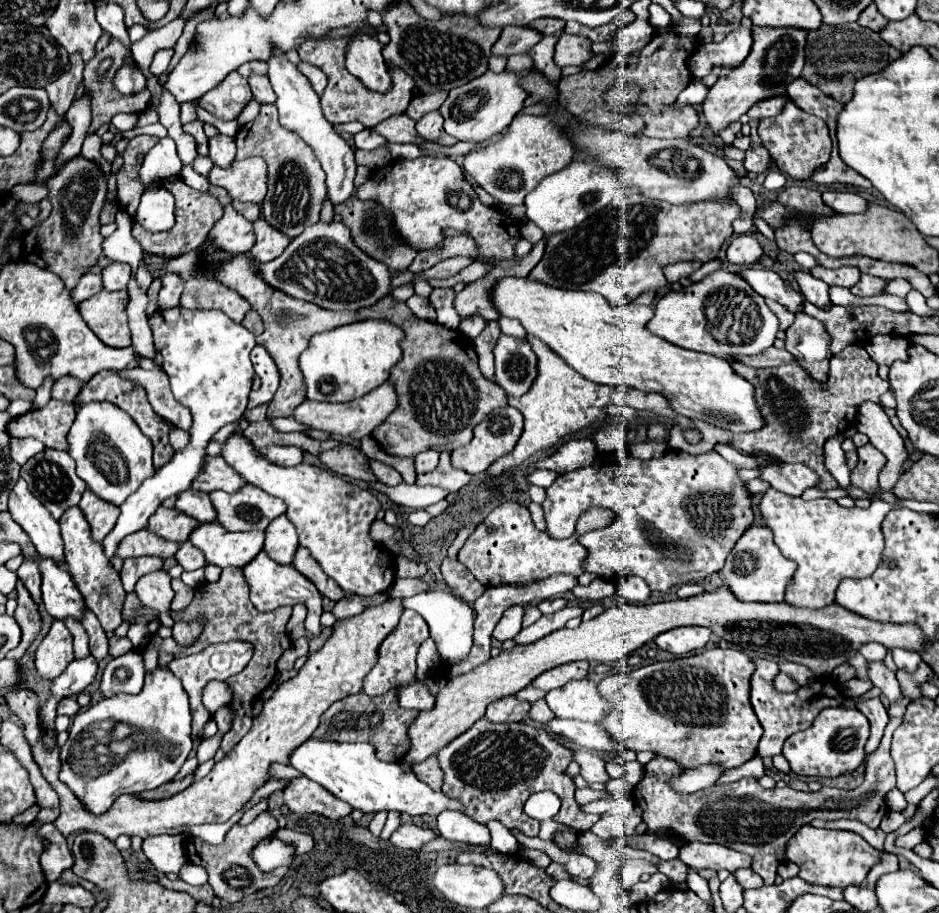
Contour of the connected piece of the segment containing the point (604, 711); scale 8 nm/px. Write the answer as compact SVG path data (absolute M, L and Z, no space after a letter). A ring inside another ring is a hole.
M575 680L563 688L555 688L547 692L545 702L557 718L601 722L611 714L611 704L599 696L597 684L591 680Z

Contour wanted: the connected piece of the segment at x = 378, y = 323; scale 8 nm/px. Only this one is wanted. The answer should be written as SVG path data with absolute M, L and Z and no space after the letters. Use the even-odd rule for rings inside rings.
M365 320L365 322L355 322L347 326L339 326L329 332L315 334L309 342L309 348L299 356L299 370L303 374L303 382L307 388L307 398L317 400L317 402L349 402L355 398L365 396L373 388L381 386L385 382L385 372L391 372L391 368L401 360L401 338L405 334L399 332L395 324L389 324L385 320ZM321 382L331 382L335 390L327 396L321 392Z

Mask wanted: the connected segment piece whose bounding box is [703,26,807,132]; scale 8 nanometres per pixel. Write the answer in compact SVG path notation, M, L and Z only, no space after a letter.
M753 26L753 48L751 54L737 68L729 70L725 76L717 80L717 84L709 90L707 100L703 102L703 114L707 118L707 126L713 132L723 130L729 122L735 122L745 114L755 102L767 100L773 96L783 96L787 84L801 76L805 62L805 38L807 32L797 28L759 28Z

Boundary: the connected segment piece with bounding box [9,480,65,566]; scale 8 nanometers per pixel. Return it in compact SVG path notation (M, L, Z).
M19 480L9 496L11 518L29 534L35 550L43 558L51 558L55 564L63 564L63 540L59 522L43 508L43 504L31 496L27 484Z

